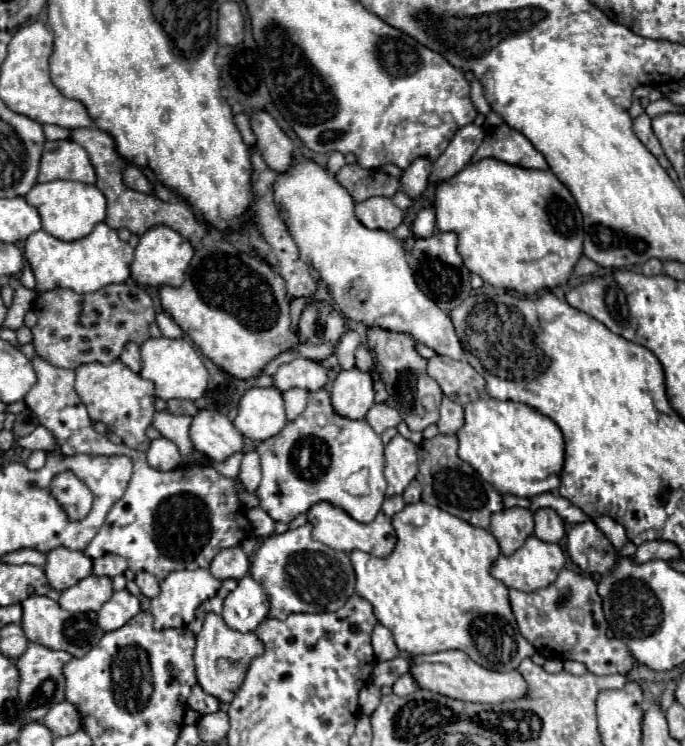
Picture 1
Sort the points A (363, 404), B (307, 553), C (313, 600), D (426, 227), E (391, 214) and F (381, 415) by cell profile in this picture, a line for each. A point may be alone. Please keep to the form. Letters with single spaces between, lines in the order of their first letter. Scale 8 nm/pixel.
A
B C
D
E
F

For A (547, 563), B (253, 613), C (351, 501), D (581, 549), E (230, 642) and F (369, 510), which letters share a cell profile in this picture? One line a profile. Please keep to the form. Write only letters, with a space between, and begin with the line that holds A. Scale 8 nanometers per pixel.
A
B
C F
D
E

